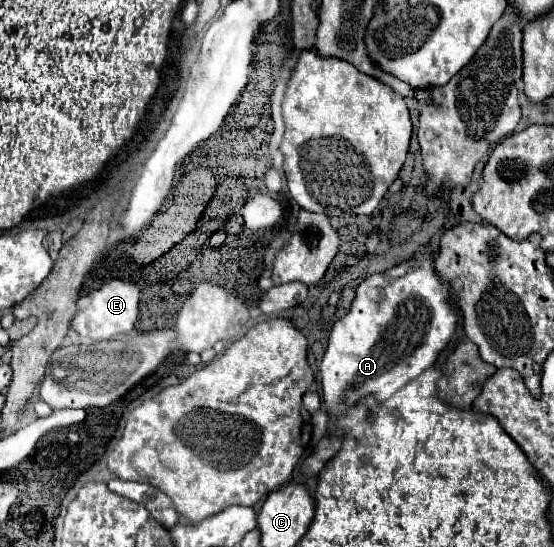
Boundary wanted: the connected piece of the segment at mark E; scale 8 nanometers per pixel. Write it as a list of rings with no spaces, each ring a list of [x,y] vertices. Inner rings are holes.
[[[113,279],[91,294],[91,304],[73,318],[71,328],[77,330],[81,336],[91,338],[91,340],[109,340],[111,336],[125,334],[137,322],[139,302],[140,291],[134,283]]]

